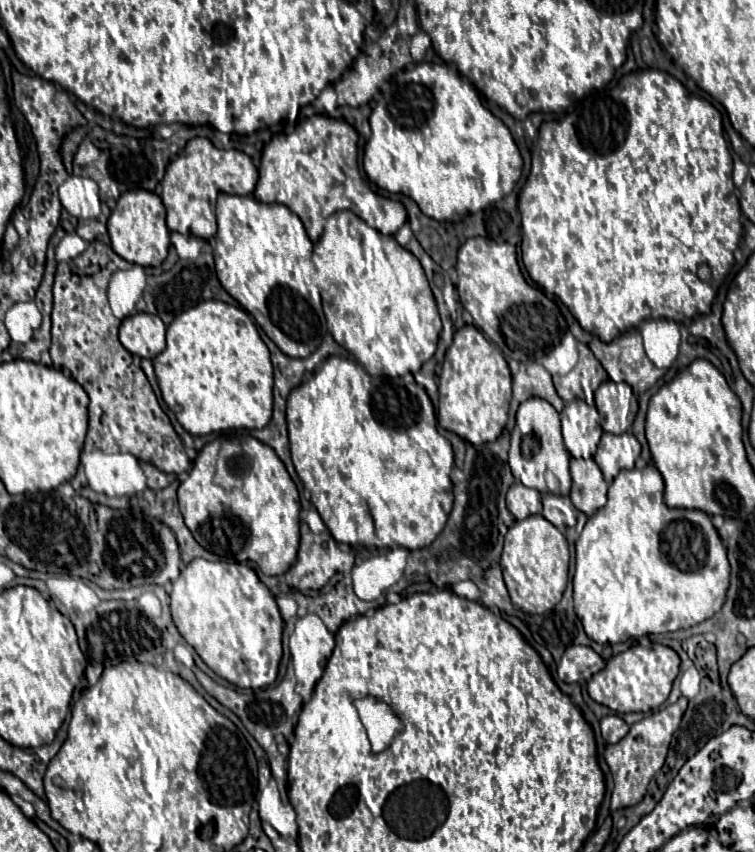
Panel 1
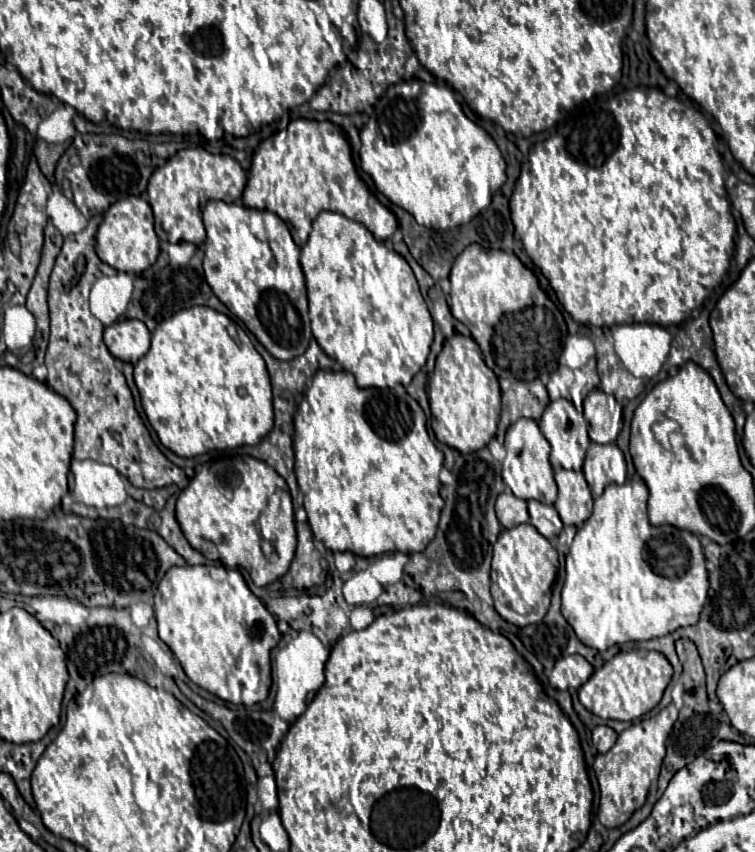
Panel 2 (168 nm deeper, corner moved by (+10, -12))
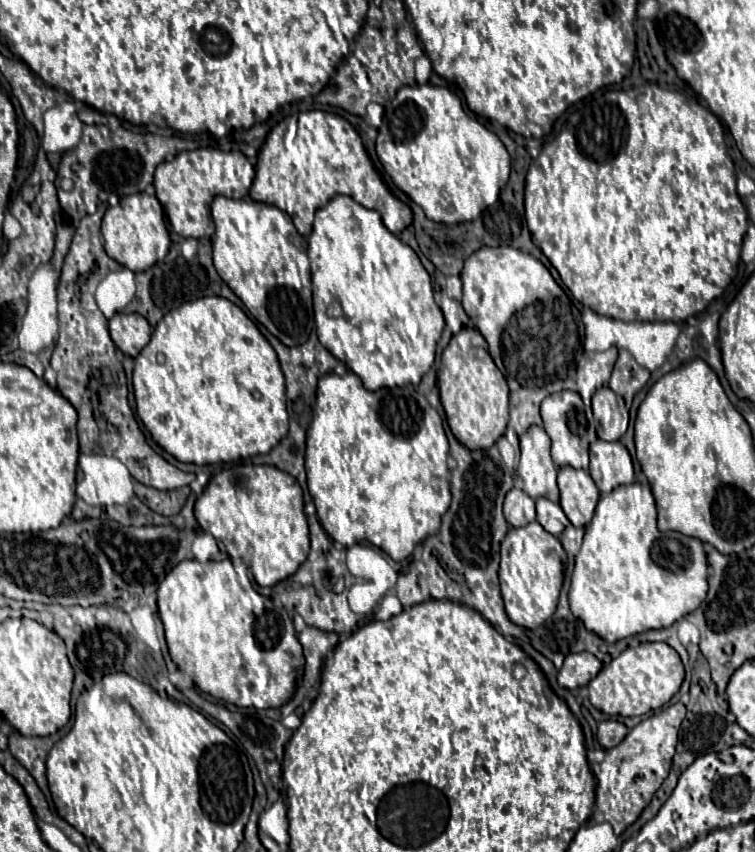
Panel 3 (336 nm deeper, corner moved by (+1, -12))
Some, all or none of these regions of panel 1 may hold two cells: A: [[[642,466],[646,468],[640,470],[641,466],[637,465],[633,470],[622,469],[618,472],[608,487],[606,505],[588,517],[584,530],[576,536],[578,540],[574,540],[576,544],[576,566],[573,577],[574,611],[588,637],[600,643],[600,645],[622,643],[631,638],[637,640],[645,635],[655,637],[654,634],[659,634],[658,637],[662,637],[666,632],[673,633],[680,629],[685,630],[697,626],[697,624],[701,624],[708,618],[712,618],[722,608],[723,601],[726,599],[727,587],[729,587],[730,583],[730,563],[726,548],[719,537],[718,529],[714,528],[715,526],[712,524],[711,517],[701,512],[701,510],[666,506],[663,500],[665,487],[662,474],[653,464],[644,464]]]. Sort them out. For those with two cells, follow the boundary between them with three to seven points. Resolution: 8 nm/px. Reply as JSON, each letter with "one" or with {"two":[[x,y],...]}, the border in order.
{"A":"one"}

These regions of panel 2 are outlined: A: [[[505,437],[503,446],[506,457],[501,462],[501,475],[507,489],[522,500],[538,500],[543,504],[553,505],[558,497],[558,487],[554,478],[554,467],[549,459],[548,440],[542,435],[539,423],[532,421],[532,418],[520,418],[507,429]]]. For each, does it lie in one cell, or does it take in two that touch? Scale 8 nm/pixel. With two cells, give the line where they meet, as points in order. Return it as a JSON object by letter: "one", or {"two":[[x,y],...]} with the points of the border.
{"A":"one"}

